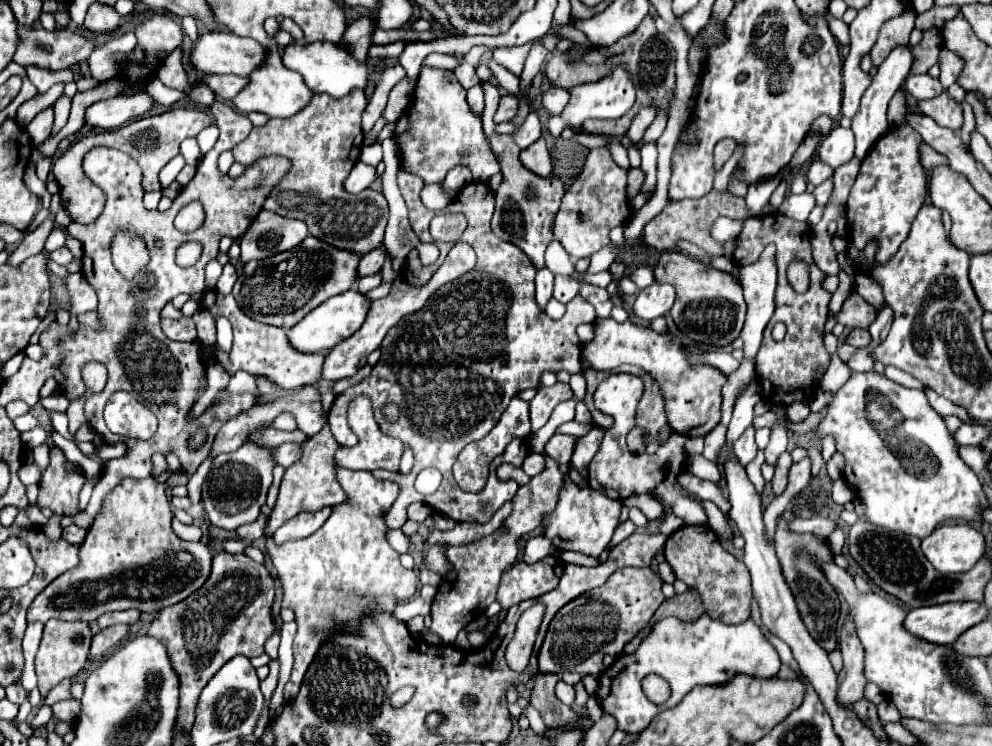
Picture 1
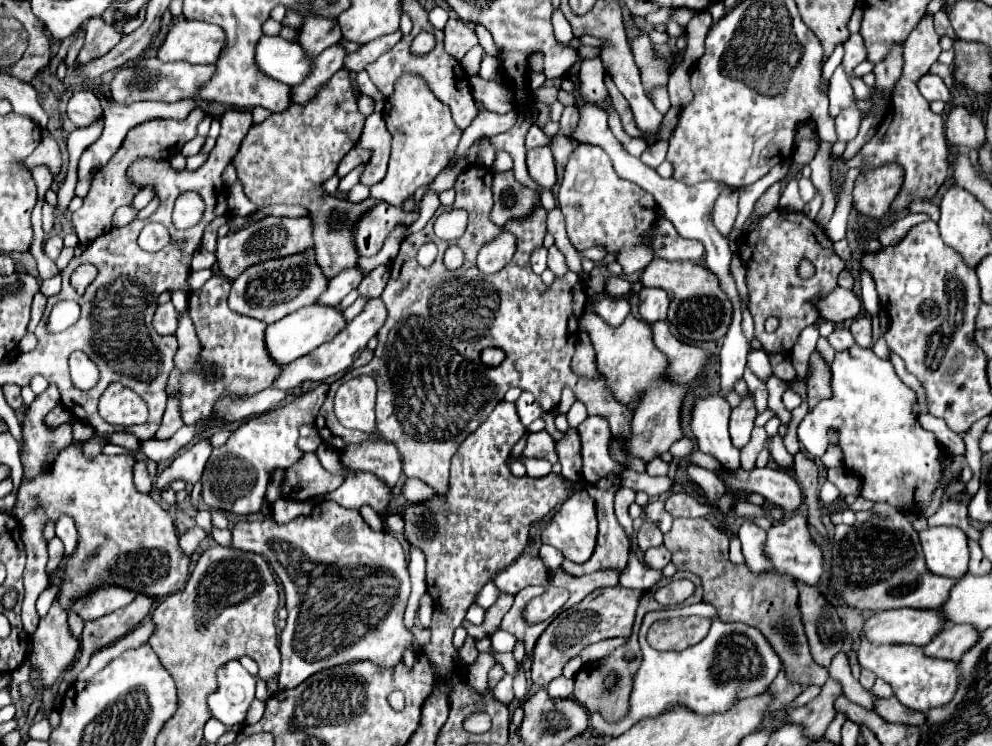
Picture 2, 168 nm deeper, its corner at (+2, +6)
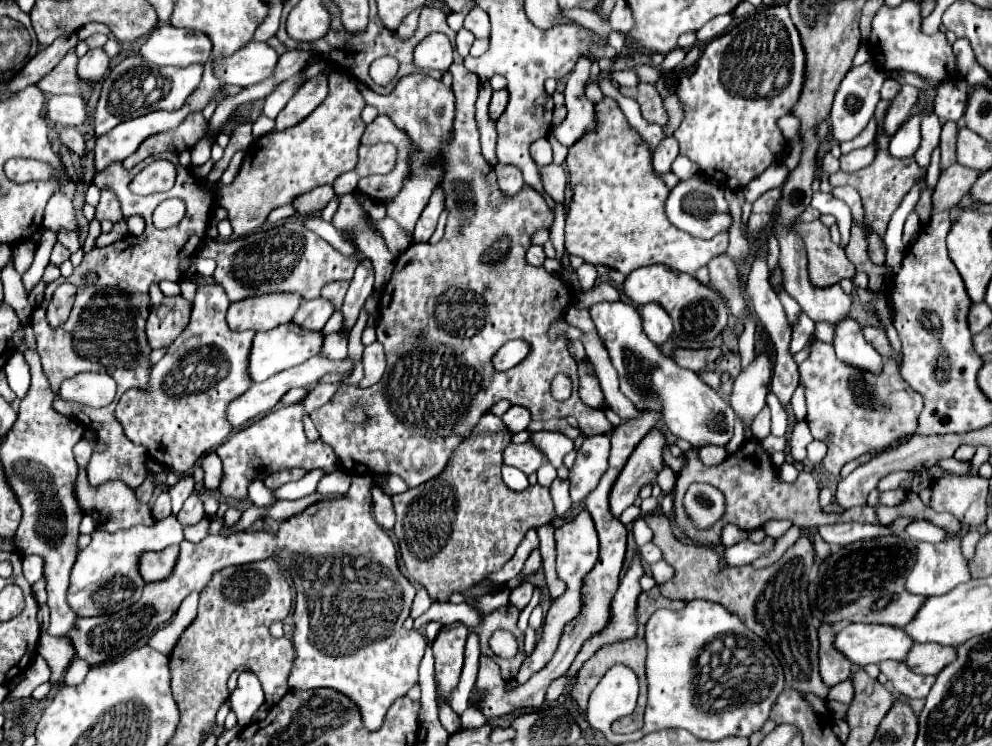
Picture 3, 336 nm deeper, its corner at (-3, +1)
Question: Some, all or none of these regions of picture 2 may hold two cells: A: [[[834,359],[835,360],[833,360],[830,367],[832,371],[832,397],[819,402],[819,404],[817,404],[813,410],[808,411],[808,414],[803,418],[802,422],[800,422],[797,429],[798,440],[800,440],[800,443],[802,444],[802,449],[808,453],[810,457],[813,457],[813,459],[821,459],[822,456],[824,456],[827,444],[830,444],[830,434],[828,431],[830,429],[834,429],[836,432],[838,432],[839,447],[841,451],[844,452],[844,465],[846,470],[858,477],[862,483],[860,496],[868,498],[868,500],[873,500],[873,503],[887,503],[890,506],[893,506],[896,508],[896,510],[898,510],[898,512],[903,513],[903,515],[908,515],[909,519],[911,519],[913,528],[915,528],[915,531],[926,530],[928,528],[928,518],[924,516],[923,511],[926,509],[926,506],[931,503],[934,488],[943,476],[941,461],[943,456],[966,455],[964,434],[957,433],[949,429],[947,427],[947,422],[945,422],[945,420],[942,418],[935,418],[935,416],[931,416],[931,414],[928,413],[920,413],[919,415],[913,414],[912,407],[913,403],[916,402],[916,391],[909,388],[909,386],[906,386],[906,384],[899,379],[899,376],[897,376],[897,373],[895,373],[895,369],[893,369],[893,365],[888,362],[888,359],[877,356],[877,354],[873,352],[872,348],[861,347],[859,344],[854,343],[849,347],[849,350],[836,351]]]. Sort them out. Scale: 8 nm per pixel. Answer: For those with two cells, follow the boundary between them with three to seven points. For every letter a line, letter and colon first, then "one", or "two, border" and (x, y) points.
A: two, border (918, 415), (917, 422), (934, 436), (945, 455)

